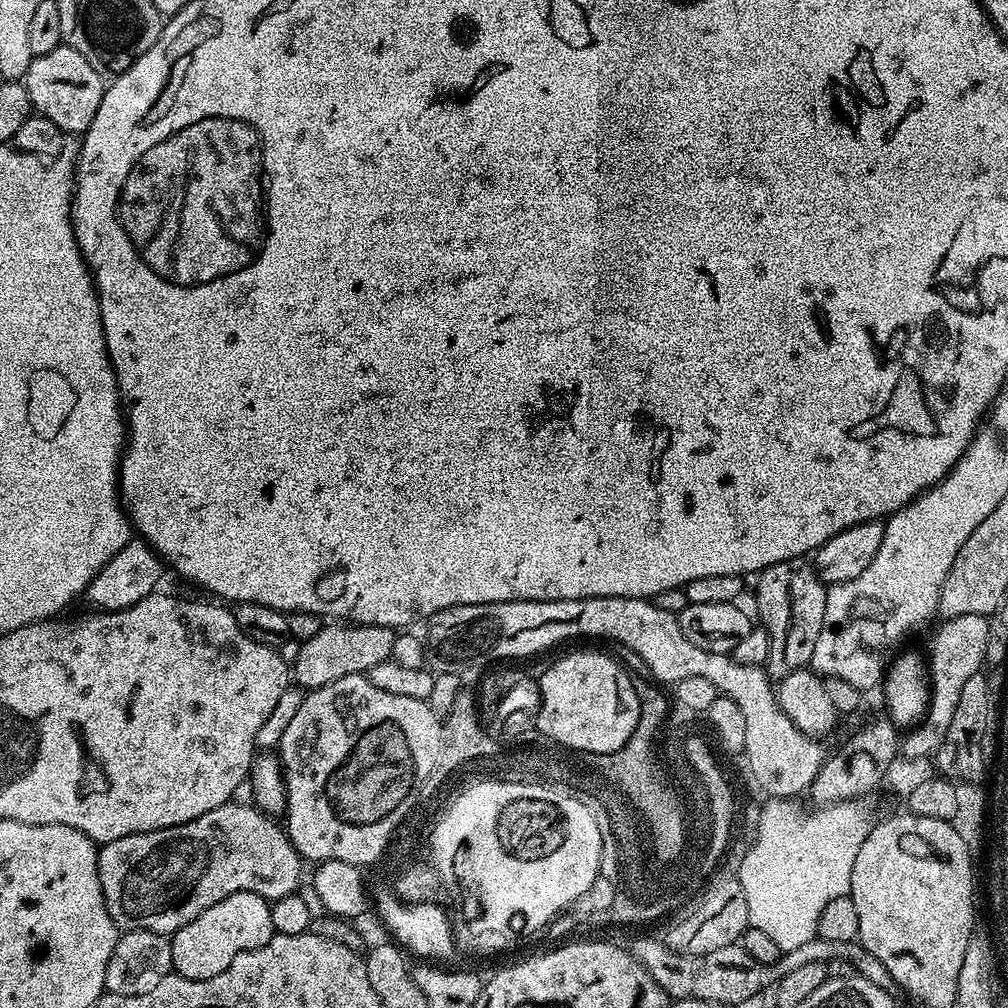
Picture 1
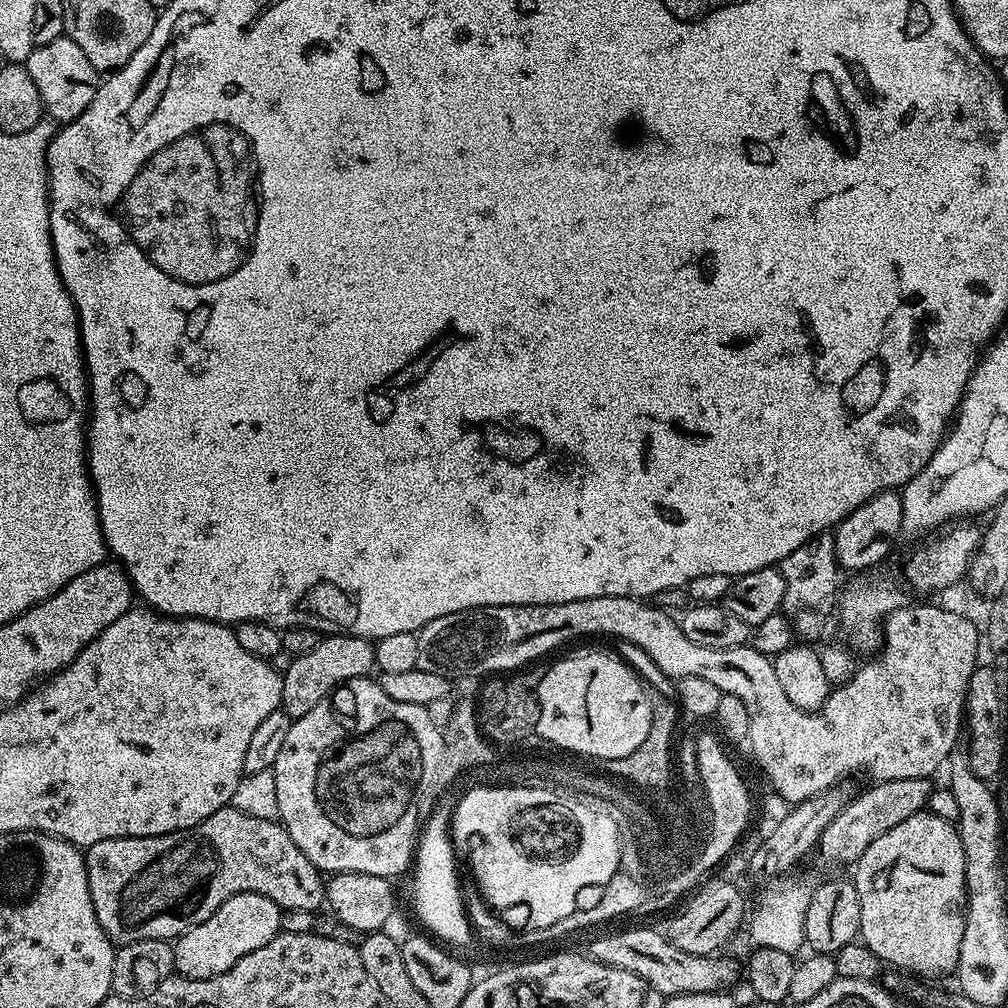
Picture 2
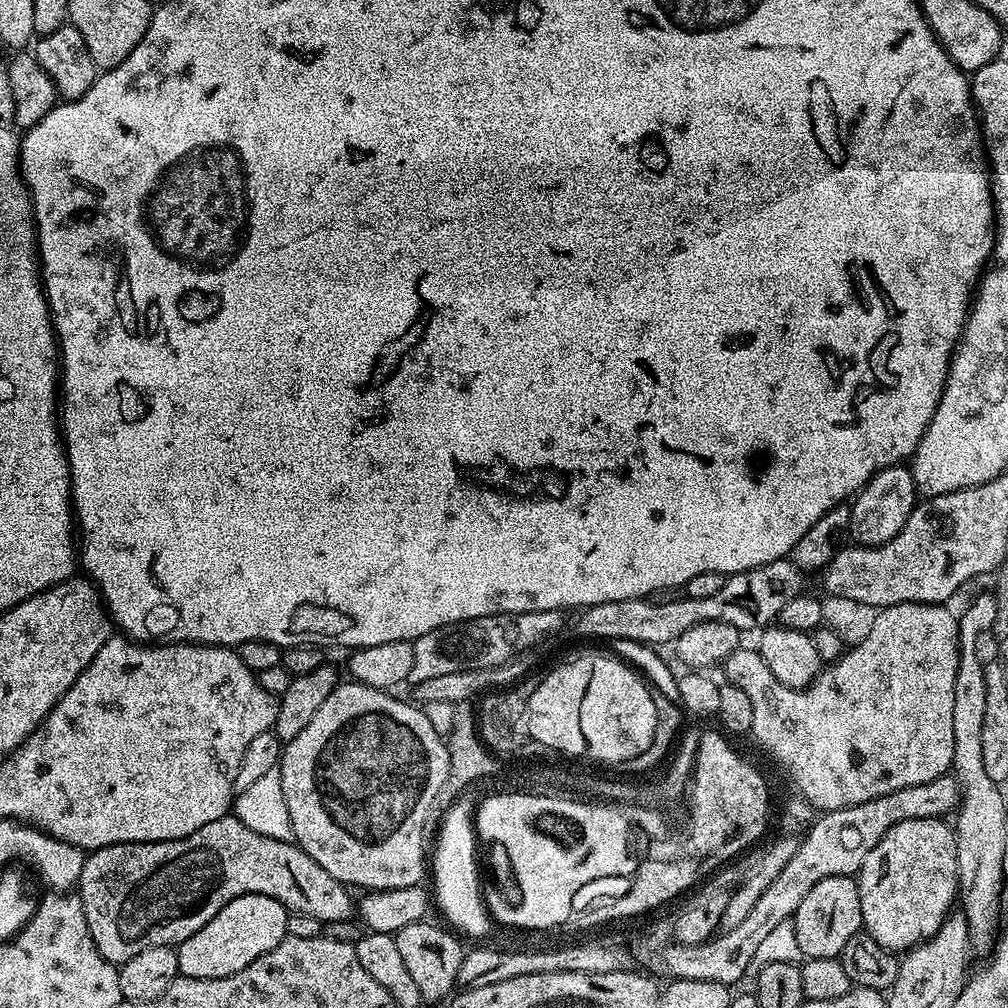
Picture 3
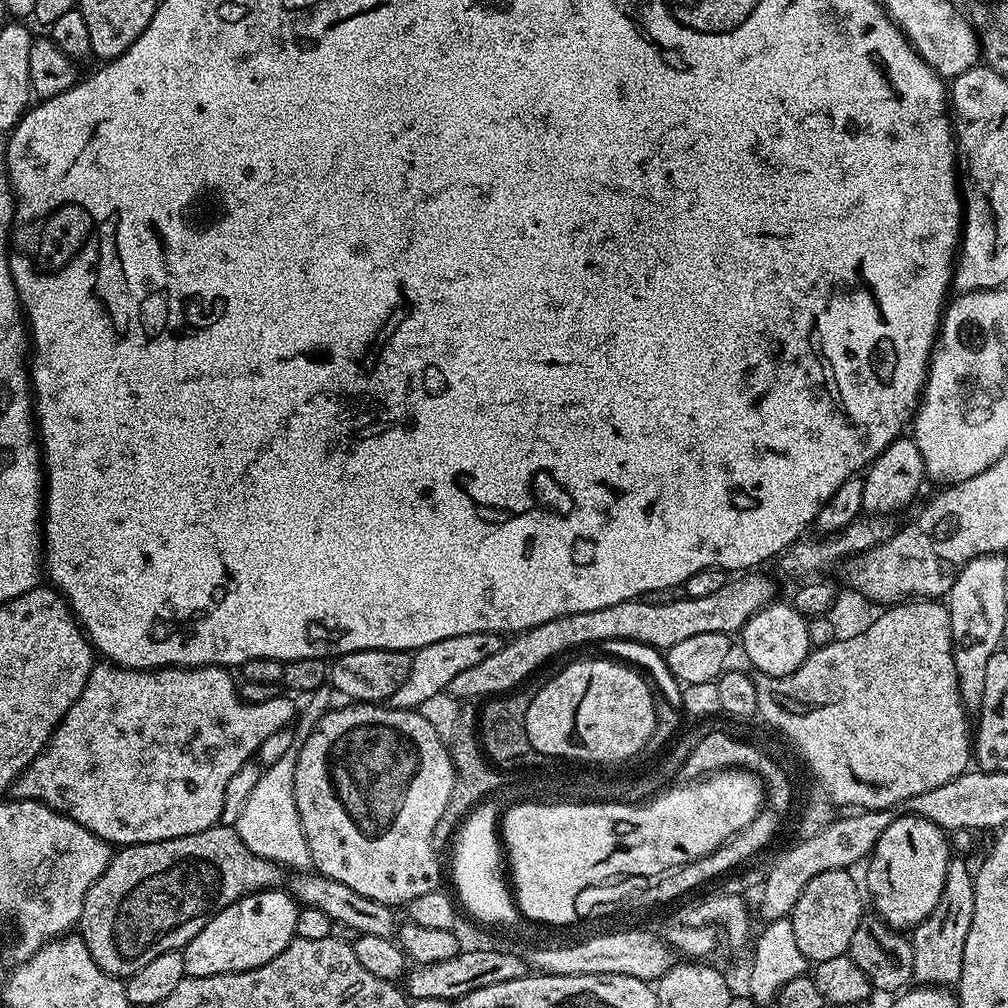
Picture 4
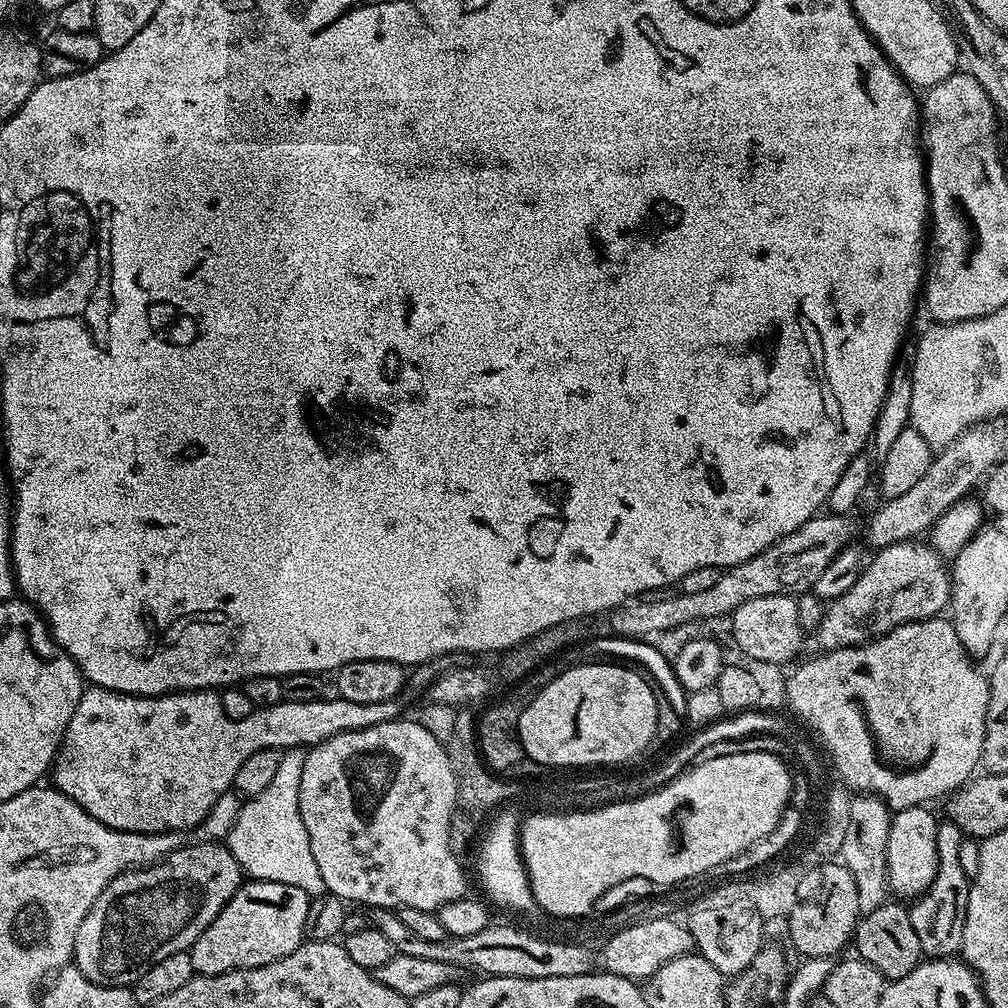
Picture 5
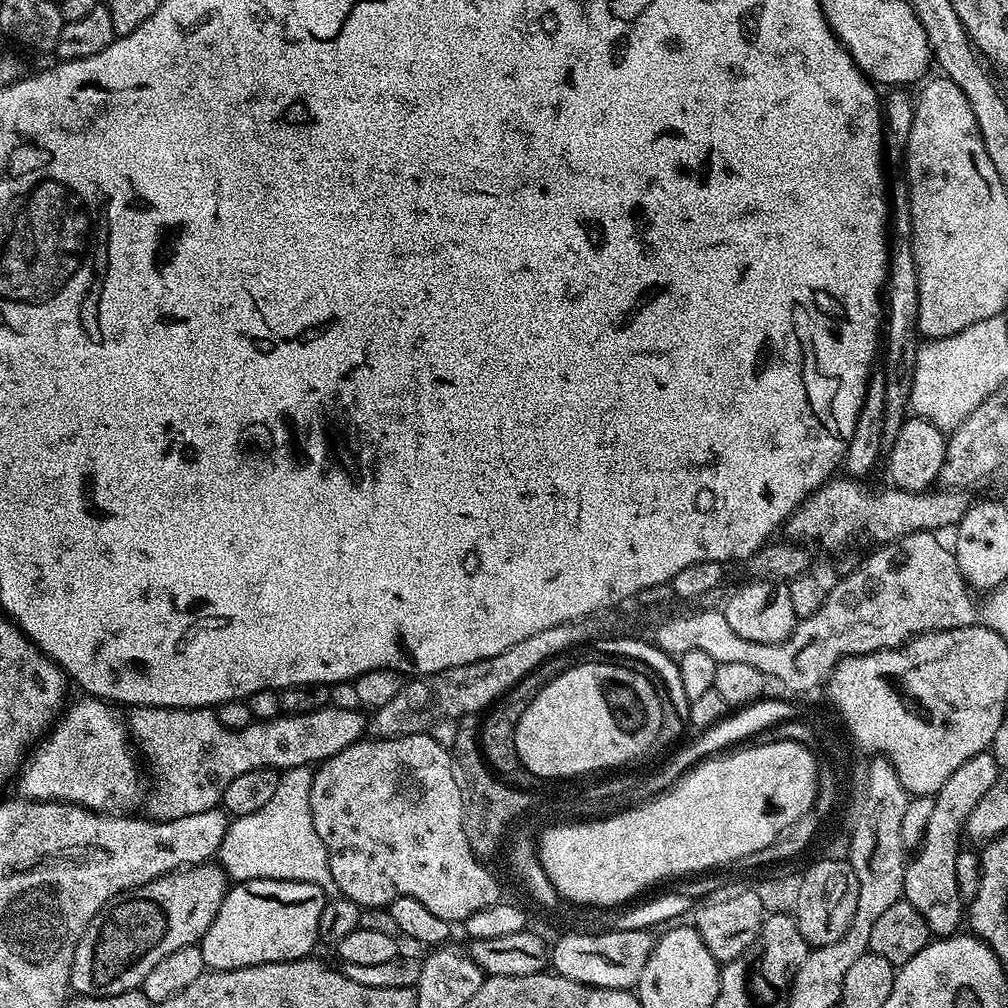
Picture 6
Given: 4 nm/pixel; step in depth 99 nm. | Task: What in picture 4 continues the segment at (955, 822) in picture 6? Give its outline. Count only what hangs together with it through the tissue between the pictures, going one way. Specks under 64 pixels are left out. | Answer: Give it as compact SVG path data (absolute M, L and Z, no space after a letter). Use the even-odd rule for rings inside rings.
M952 858L948 861L946 882L942 886L942 898L938 906L921 924L911 929L910 939L913 946L912 980L920 986L956 986L962 974L962 950L966 950L966 934L974 918L974 879L973 869L967 868L962 861Z

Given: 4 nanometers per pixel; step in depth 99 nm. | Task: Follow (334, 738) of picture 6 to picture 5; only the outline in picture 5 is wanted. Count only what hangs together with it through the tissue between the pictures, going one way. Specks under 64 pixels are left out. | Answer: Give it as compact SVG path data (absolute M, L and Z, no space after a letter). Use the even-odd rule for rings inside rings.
M95 686L85 687L82 698L74 710L74 718L70 718L68 728L64 731L64 738L60 741L60 751L57 752L55 761L50 769L51 783L62 794L66 794L74 802L78 802L98 822L110 826L114 830L123 832L141 832L142 834L158 834L159 832L187 833L186 830L194 830L210 814L214 802L222 798L224 792L229 791L234 785L234 774L242 767L242 762L250 758L250 754L258 754L258 750L278 748L287 750L290 748L303 748L305 750L330 738L334 738L343 732L350 730L366 730L366 726L378 726L378 722L390 722L401 715L399 699L387 700L386 702L350 702L349 700L326 700L319 699L314 702L290 702L283 700L281 704L275 704L269 708L258 708L250 714L250 718L231 720L226 718L226 710L222 710L222 702L219 695L212 690L198 692L170 692L166 696L135 696L125 692L115 692Z

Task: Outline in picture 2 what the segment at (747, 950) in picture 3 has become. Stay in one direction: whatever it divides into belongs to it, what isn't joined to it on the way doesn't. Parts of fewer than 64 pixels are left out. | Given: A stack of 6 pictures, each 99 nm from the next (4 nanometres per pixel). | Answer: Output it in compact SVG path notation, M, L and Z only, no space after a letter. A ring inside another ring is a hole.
M929 777L922 778L894 778L893 780L881 780L873 783L873 788L865 790L861 796L853 795L848 805L826 826L824 833L820 835L818 853L824 860L832 864L855 865L860 856L886 830L894 830L898 822L906 822L906 818L916 816L925 811L928 799L932 793L934 784Z

